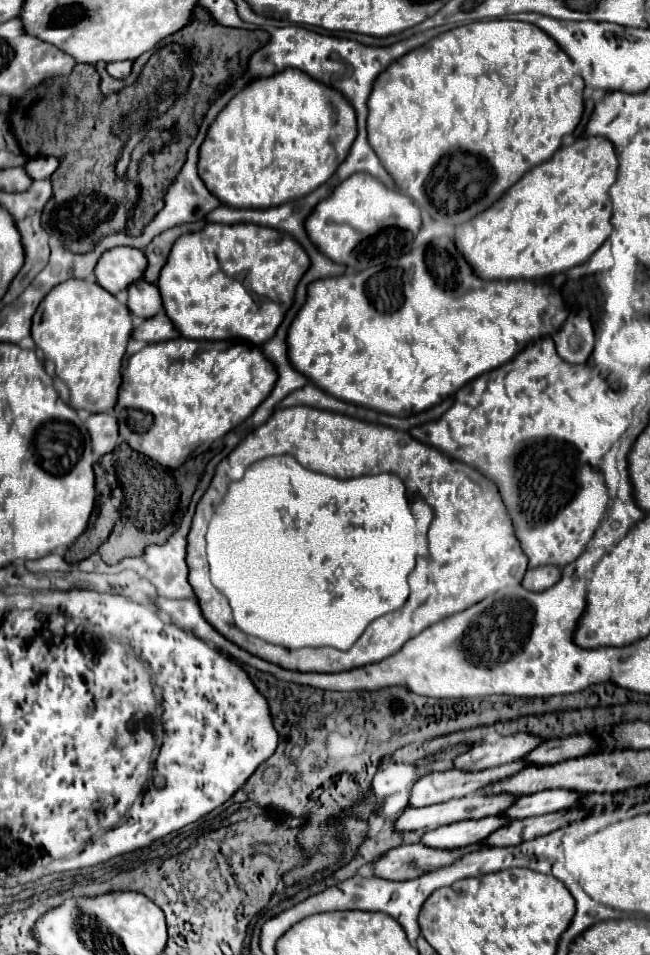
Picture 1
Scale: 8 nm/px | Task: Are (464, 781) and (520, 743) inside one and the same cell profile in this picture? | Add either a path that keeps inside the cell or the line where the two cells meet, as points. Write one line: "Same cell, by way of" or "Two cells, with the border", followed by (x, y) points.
Two cells, with the border (454, 769), (466, 772), (479, 772), (491, 770), (522, 759)

